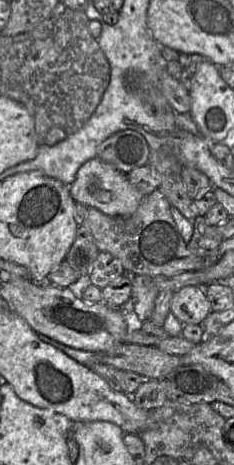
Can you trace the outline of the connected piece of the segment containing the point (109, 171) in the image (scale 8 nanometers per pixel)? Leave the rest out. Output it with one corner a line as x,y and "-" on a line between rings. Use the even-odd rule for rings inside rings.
98,157
88,160
79,168
76,179
70,186
70,194
75,202
96,208
109,216
133,214
145,197
130,183
127,174

